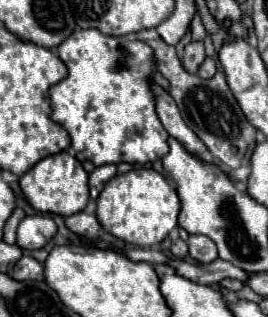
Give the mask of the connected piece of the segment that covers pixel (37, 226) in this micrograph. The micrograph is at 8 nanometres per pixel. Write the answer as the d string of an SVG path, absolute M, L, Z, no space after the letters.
M26 216L20 226L18 226L18 234L16 234L16 244L22 250L40 250L48 244L48 240L52 240L56 234L56 224L52 218L46 216Z

